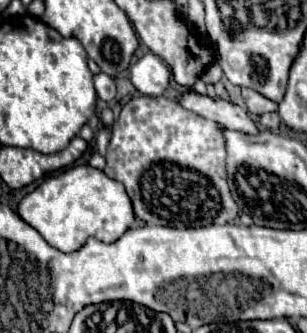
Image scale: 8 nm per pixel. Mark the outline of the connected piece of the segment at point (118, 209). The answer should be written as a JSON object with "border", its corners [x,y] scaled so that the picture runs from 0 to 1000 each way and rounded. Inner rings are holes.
{"border":[[[293,495],[156,526],[59,610],[59,646],[98,682],[111,682],[163,742],[202,760],[254,754],[293,712],[313,712],[339,730],[371,730],[443,658],[436,628],[423,628],[423,592],[410,592],[410,568]]]}

